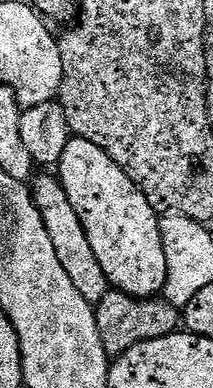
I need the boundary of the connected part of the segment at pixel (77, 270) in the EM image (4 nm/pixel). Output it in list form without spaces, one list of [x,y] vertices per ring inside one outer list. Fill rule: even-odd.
[[[53,173],[41,174],[32,180],[31,190],[35,205],[43,217],[43,225],[47,225],[47,234],[51,236],[51,242],[55,245],[55,254],[58,255],[63,269],[67,269],[67,277],[71,277],[75,289],[79,289],[79,293],[83,293],[83,297],[95,305],[111,289],[103,273],[103,265],[95,261],[91,241],[87,241],[87,233],[83,233],[83,221],[79,221],[79,213],[75,213],[71,201],[67,201],[67,193],[60,178]]]

